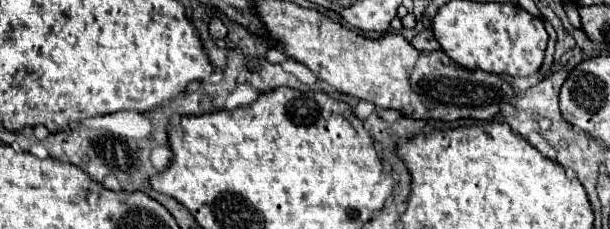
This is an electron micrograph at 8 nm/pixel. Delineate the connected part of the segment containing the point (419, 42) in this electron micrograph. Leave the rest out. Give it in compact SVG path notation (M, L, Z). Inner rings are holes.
M425 29L419 35L415 35L411 43L419 51L435 51L435 49L439 49L439 43L437 43L437 39L435 39L435 35L433 35L431 29Z

